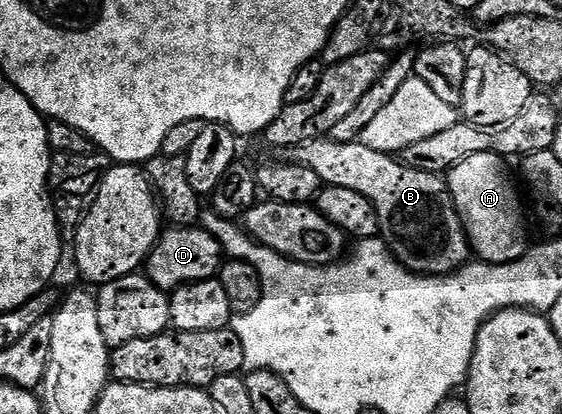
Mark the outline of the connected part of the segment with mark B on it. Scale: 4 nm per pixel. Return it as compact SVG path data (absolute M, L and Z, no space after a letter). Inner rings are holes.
M329 137L314 139L311 143L293 148L292 159L293 162L308 165L308 169L320 173L325 186L353 189L354 192L361 193L363 197L368 197L368 201L372 201L378 214L380 237L390 246L395 259L415 275L450 275L471 262L470 239L462 224L462 215L452 201L452 193L446 186L446 180L442 175L412 169L404 165L401 158L384 151L368 149L368 145L360 141L337 143Z

